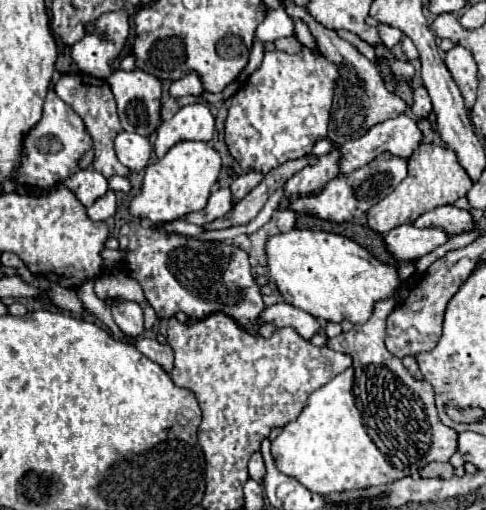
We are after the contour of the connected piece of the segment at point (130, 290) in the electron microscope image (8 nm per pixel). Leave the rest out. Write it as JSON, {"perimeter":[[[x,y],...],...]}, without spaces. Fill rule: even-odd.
{"perimeter":[[[114,272],[114,274],[104,274],[97,279],[94,288],[95,294],[98,298],[109,300],[134,300],[142,306],[144,310],[144,326],[146,330],[150,330],[156,322],[156,312],[154,308],[148,304],[142,286],[128,276],[126,272]]]}

